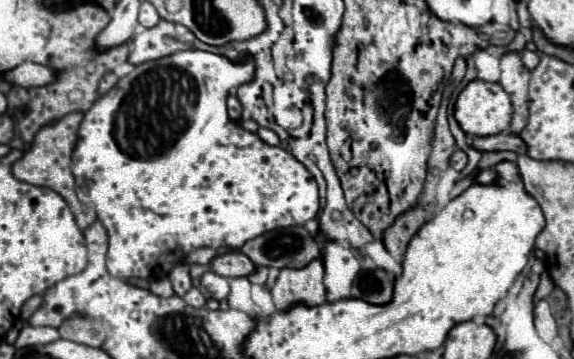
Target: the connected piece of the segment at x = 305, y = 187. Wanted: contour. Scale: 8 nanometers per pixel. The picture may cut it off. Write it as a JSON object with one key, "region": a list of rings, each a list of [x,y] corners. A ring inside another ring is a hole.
{"region":[[[179,51],[169,57],[157,59],[157,61],[147,61],[137,65],[129,75],[117,81],[117,85],[103,97],[99,97],[93,107],[85,113],[83,123],[79,127],[77,135],[77,145],[71,157],[71,169],[75,175],[75,191],[81,203],[93,205],[97,219],[103,223],[107,237],[109,237],[109,251],[107,251],[107,271],[111,277],[117,279],[129,279],[129,277],[141,277],[141,279],[157,279],[167,273],[179,257],[201,249],[201,247],[231,247],[239,249],[245,241],[259,237],[261,233],[273,231],[273,229],[283,229],[283,227],[293,227],[293,225],[305,225],[309,219],[315,219],[319,211],[319,193],[317,193],[317,183],[313,175],[283,147],[271,147],[265,145],[255,133],[245,131],[239,127],[237,121],[231,121],[227,115],[227,95],[249,81],[253,77],[253,63],[251,59],[243,63],[231,63],[229,59],[221,55],[213,55],[207,51]]]}

